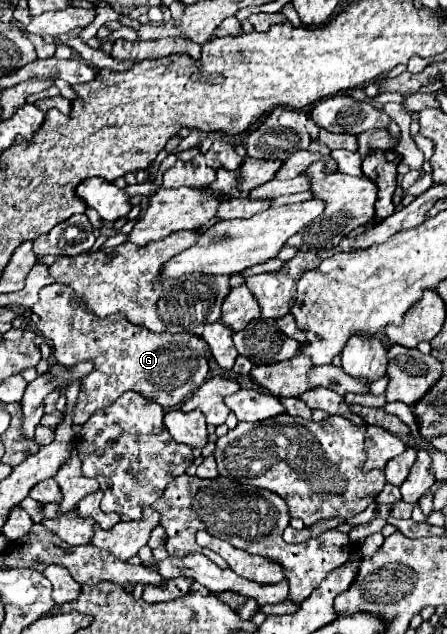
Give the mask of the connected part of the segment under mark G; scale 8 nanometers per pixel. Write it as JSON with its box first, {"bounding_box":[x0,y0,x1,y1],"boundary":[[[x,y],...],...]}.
{"bounding_box":[32,283,208,425],"boundary":[[[54,283],[40,291],[40,301],[32,307],[32,311],[40,315],[36,327],[40,335],[54,345],[54,357],[58,363],[94,363],[94,369],[84,377],[78,393],[72,419],[74,425],[82,425],[94,411],[112,405],[126,391],[136,391],[144,399],[154,401],[164,409],[172,409],[186,401],[196,387],[206,381],[208,361],[202,337],[192,333],[152,333],[144,327],[132,325],[124,313],[98,317],[84,305],[74,307],[74,297],[76,295],[70,287]]]}

